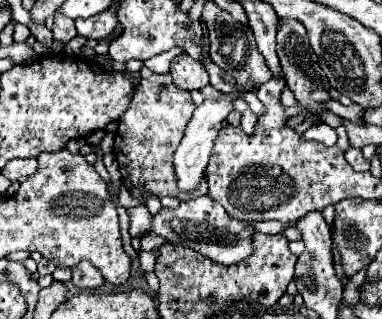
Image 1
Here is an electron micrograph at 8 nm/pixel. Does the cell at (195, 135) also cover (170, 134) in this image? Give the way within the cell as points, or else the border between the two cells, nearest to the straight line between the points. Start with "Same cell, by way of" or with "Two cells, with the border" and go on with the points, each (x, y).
Two cells, with the border (197, 107), (173, 157), (177, 185), (180, 189)

